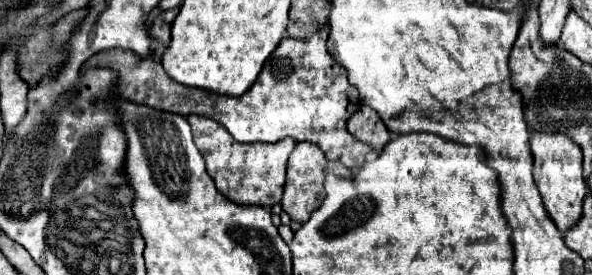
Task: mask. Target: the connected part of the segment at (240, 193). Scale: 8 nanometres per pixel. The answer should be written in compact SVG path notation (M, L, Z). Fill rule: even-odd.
M189 115L187 121L193 131L193 141L207 163L207 173L215 181L221 195L237 205L259 205L265 209L281 201L287 159L295 147L291 137L277 143L239 143L231 137L231 133L227 133L223 125L211 117Z

